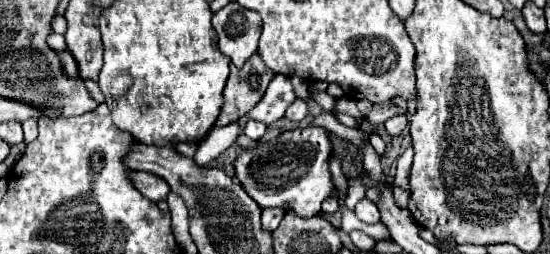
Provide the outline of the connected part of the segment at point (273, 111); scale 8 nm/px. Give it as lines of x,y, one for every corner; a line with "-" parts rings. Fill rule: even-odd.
275,74
273,82
269,84
269,88
267,88
265,96
261,98
261,102
257,104
257,108
239,118
238,122
241,132
250,118
255,118
255,120
271,126
273,122
277,122
279,118
283,118
285,110
293,104
295,98
297,98
297,96
295,96
295,92
293,92
293,86
291,86
289,76

